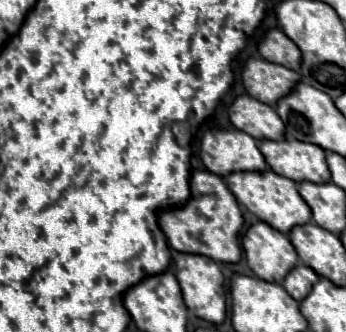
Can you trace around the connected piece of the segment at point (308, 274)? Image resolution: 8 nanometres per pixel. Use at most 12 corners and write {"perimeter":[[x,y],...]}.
{"perimeter":[[304,264],[290,270],[282,286],[302,302],[318,282],[318,274]]}

